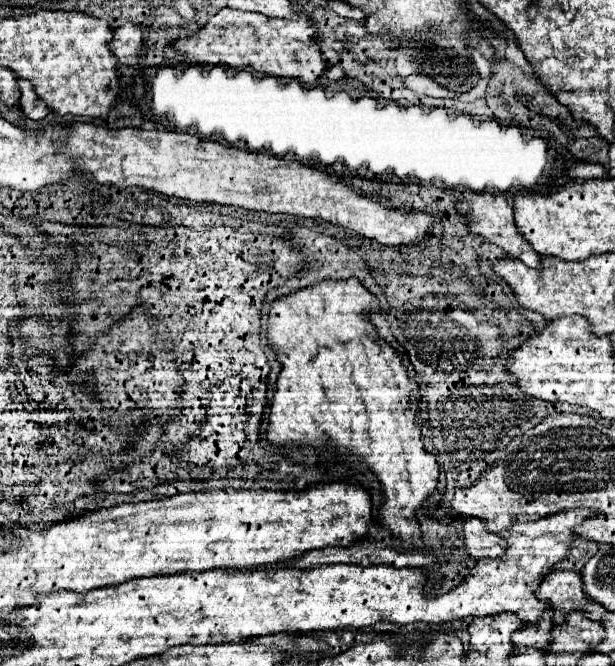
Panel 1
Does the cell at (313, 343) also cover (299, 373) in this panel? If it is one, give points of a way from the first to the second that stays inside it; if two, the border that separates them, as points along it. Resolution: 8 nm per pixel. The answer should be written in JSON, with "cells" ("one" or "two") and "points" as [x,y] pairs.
{"cells":"one","points":[[301,367]]}

